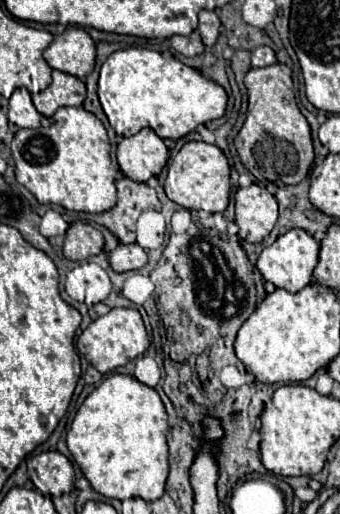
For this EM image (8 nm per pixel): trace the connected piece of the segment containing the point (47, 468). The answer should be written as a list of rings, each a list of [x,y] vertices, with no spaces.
[[[41,452],[27,460],[29,478],[45,496],[61,496],[73,490],[73,466],[61,452]]]

